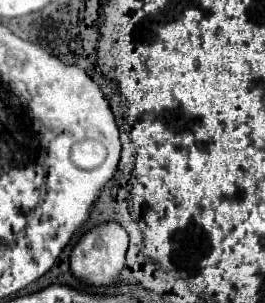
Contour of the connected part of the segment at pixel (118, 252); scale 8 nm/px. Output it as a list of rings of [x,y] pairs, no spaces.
[[[119,222],[97,224],[89,232],[85,232],[79,238],[79,242],[75,244],[75,248],[71,252],[71,270],[79,280],[83,280],[87,284],[101,284],[101,286],[113,284],[115,276],[119,276],[119,272],[123,268],[127,246],[129,246],[129,236]]]

